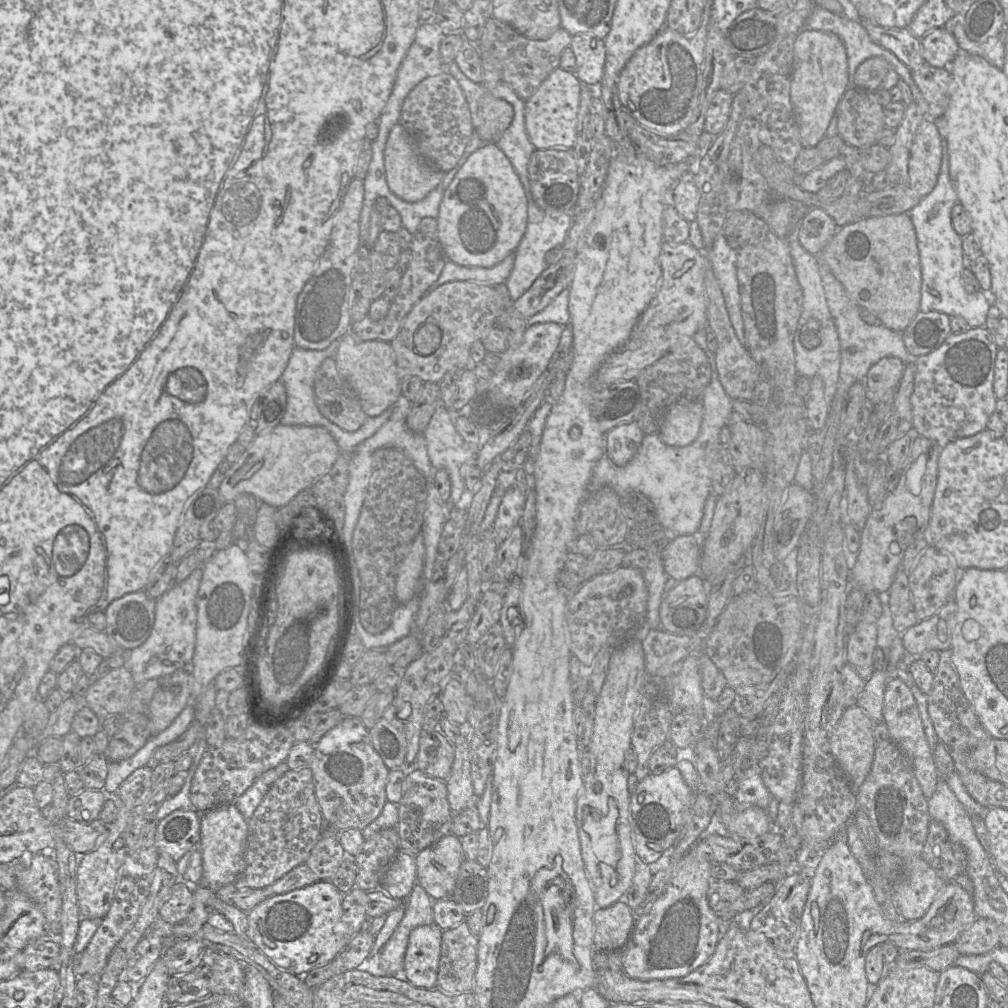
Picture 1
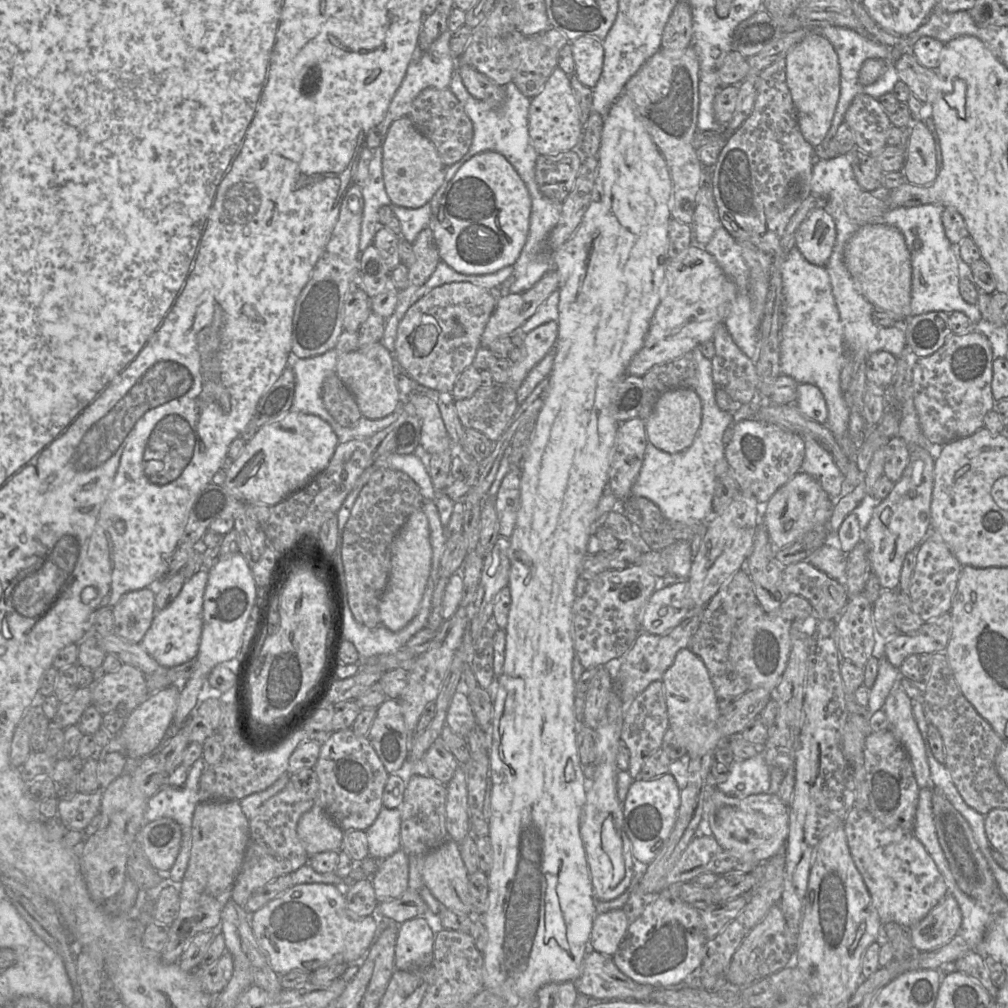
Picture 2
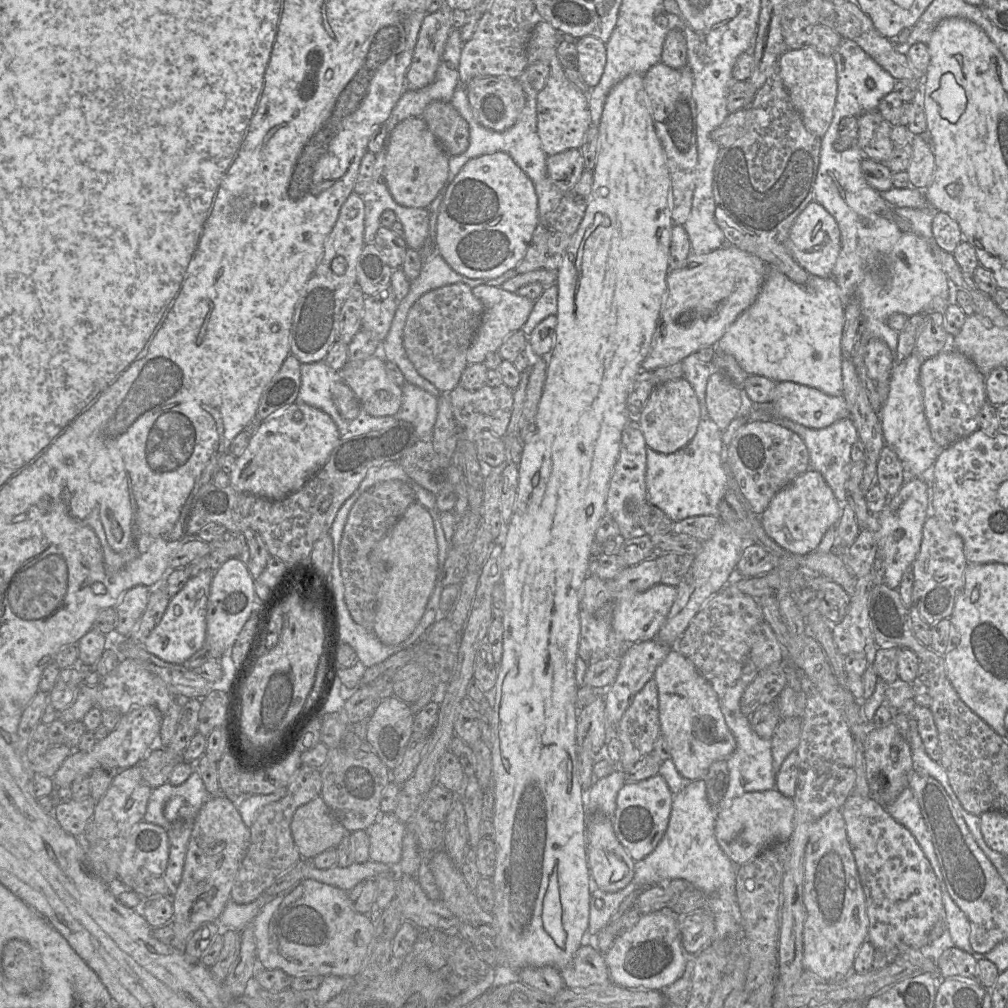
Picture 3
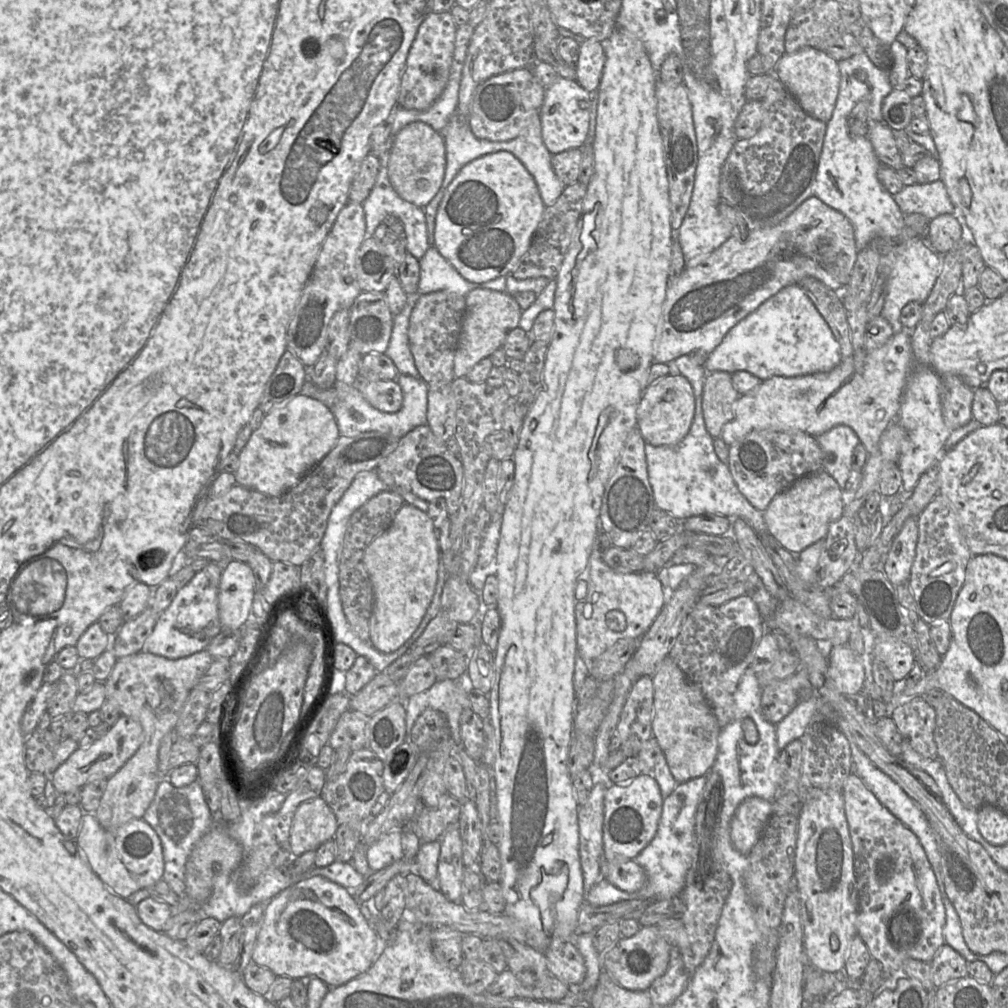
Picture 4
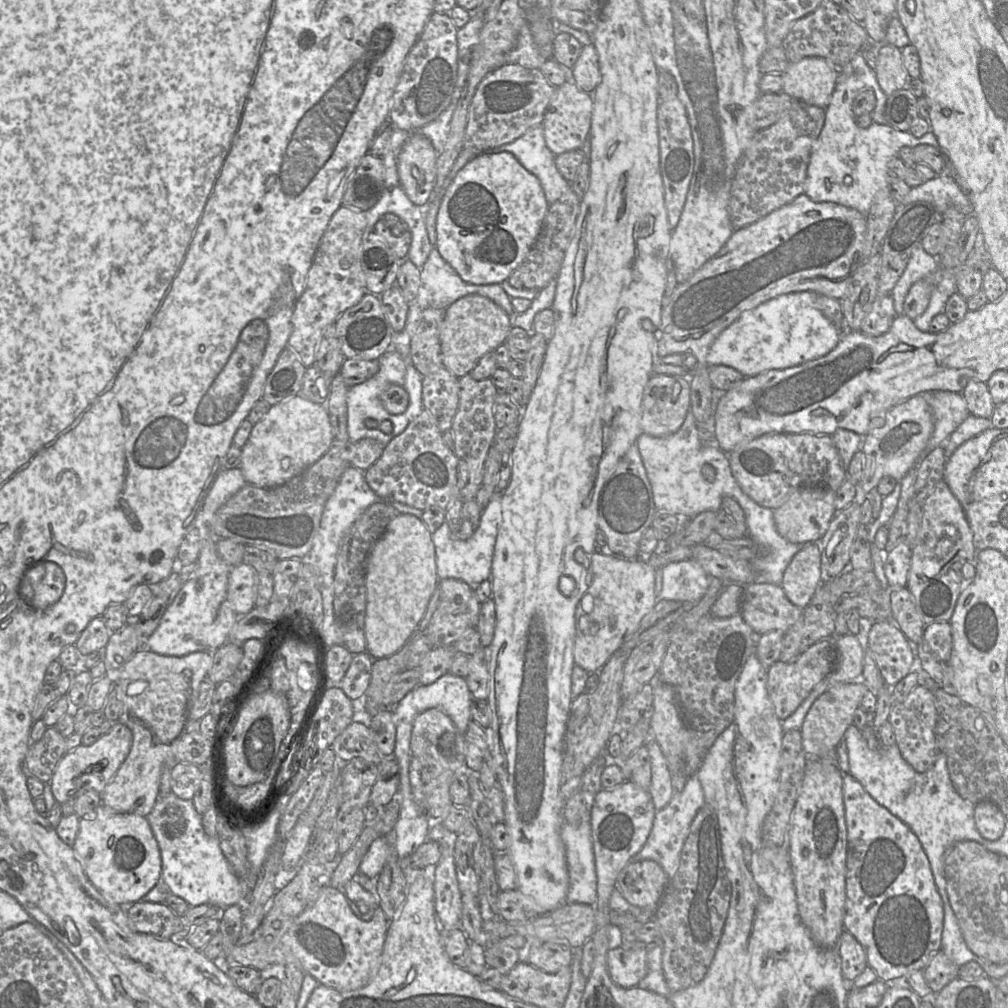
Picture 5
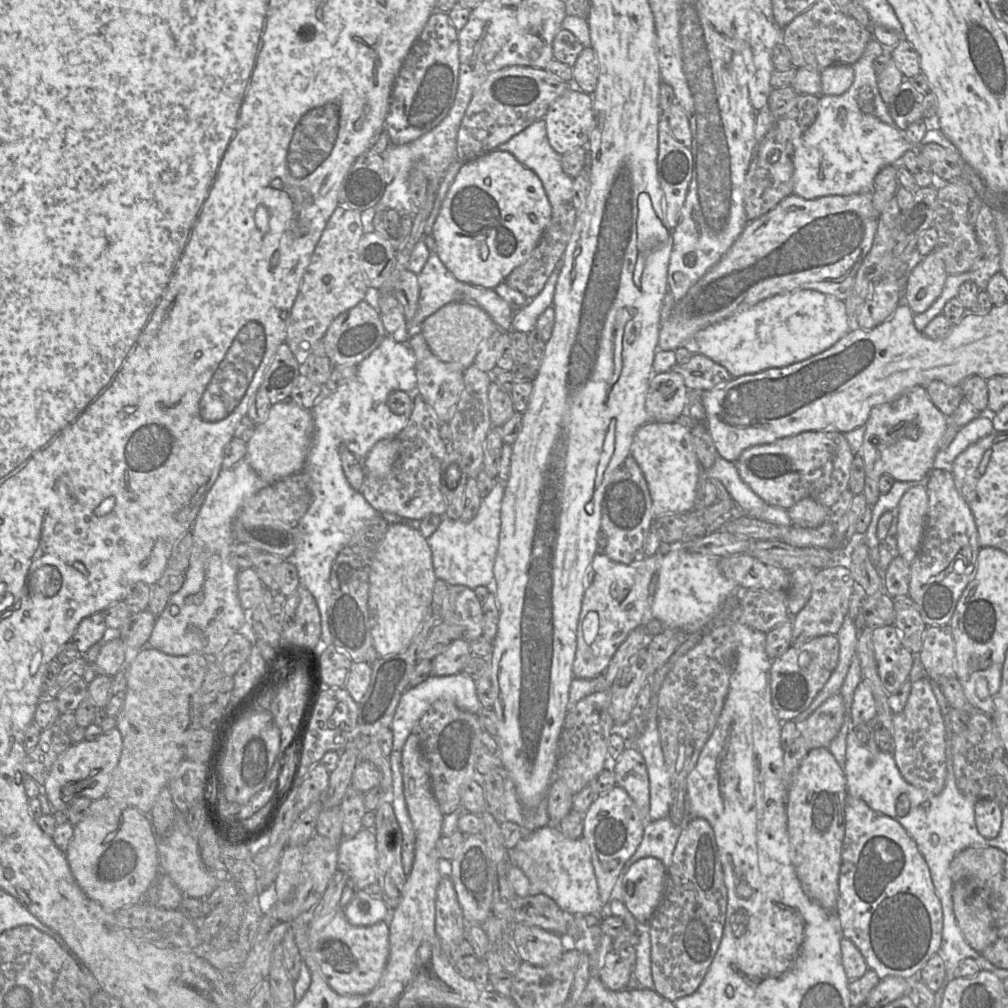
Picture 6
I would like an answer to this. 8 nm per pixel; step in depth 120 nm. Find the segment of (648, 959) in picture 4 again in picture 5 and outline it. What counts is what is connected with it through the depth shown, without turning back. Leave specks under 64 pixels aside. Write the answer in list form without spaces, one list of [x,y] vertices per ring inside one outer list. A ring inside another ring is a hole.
[[[636,941],[631,949],[614,944],[607,953],[611,980],[619,987],[636,987],[647,973],[647,947]]]

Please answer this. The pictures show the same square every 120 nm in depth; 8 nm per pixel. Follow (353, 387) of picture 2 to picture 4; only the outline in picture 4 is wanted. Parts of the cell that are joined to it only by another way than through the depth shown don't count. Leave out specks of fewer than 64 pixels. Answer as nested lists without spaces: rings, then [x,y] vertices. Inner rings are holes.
[[[359,374],[353,386],[377,410],[396,413],[402,407],[402,389],[396,380],[370,381]]]

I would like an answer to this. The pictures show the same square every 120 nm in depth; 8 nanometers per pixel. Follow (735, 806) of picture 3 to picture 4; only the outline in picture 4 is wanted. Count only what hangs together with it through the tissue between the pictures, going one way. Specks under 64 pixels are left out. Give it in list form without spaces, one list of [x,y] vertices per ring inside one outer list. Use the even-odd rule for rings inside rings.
[[[749,797],[738,806],[730,825],[731,842],[737,851],[749,854],[773,814],[772,805],[773,800]]]

